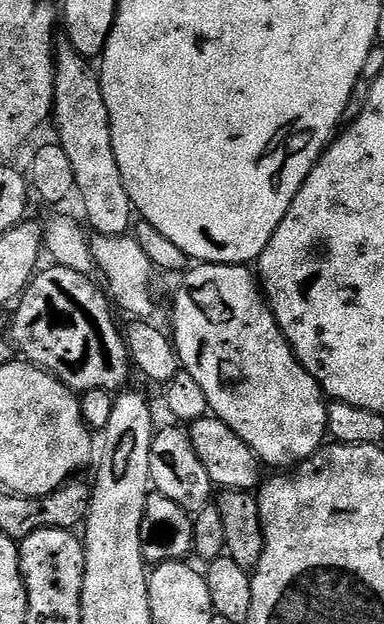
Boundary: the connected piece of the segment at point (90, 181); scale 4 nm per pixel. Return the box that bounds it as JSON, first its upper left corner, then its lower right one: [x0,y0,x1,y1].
[52,42,132,235]

